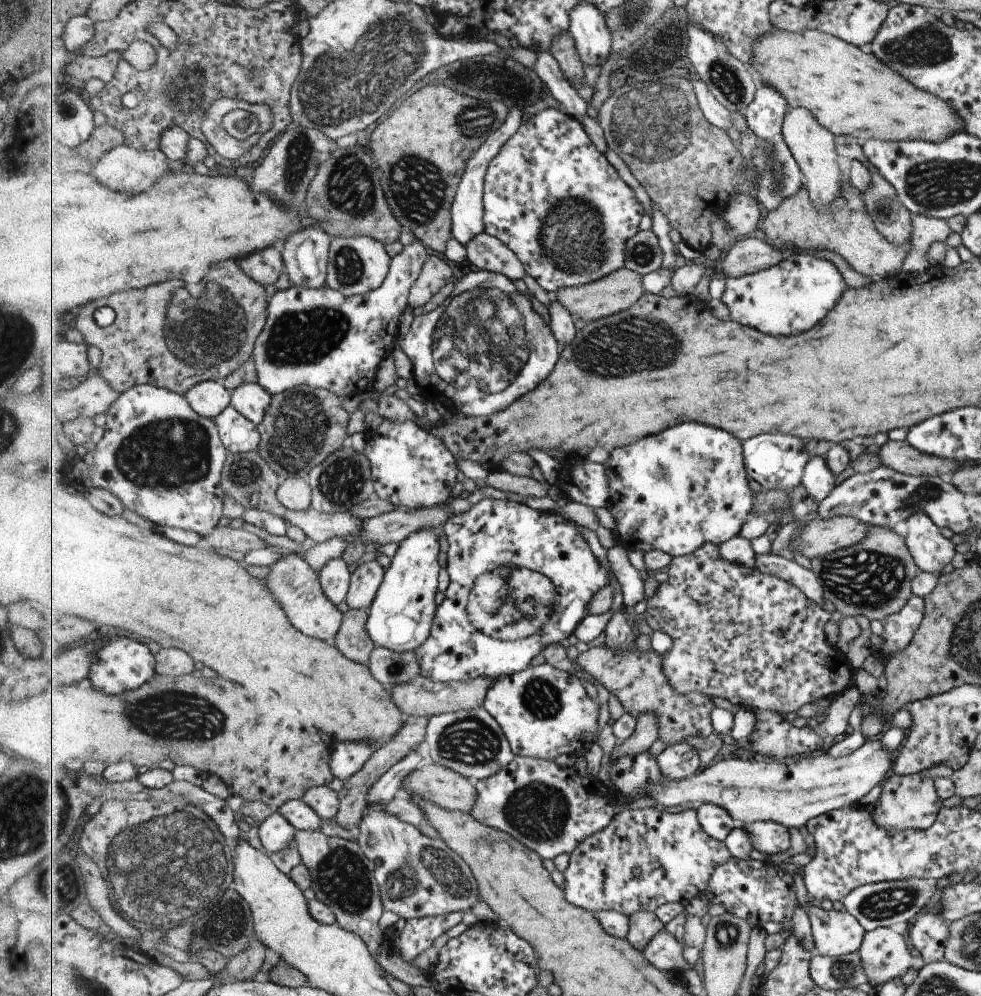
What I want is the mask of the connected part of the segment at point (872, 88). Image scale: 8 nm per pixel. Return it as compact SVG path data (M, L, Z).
M777 28L771 34L765 34L759 42L755 42L752 66L761 75L764 84L773 86L787 98L790 108L807 108L833 136L852 136L859 142L869 138L941 142L947 136L963 131L961 118L953 112L953 108L949 108L949 104L925 90L915 88L909 80L887 68L873 54L864 54L856 45L817 30L789 32Z

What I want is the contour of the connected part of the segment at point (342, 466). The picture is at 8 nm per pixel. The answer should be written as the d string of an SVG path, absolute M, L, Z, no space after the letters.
M342 447L324 462L311 470L307 480L313 492L312 509L324 514L343 513L353 510L357 504L375 496L375 480L372 465L364 452Z

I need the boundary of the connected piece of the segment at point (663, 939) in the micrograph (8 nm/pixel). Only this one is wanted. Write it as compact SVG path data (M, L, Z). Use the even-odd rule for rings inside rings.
M663 928L661 932L657 932L657 936L653 936L648 948L642 952L656 968L666 973L676 973L678 976L682 971L693 968L689 962L685 961L683 950L679 940L677 941L673 934L666 932Z

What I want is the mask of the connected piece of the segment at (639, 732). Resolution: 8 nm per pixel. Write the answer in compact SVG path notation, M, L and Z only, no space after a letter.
M649 712L647 716L641 716L637 720L638 726L635 733L611 752L614 760L617 758L621 760L625 756L639 756L641 752L647 752L657 742L657 739L660 739L659 722L655 714Z

